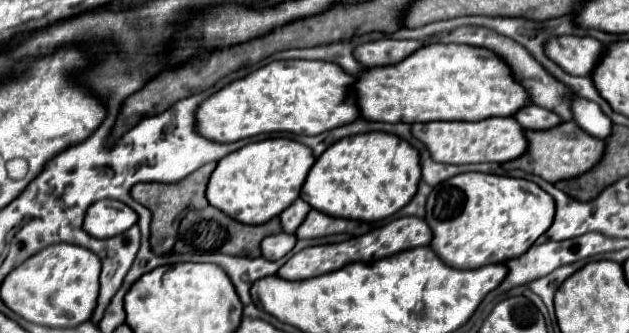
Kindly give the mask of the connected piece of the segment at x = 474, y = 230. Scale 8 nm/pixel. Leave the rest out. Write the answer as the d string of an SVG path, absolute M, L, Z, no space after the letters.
M460 173L434 187L426 201L426 223L434 237L430 247L454 269L478 269L526 253L552 225L554 199L536 183L490 173Z

